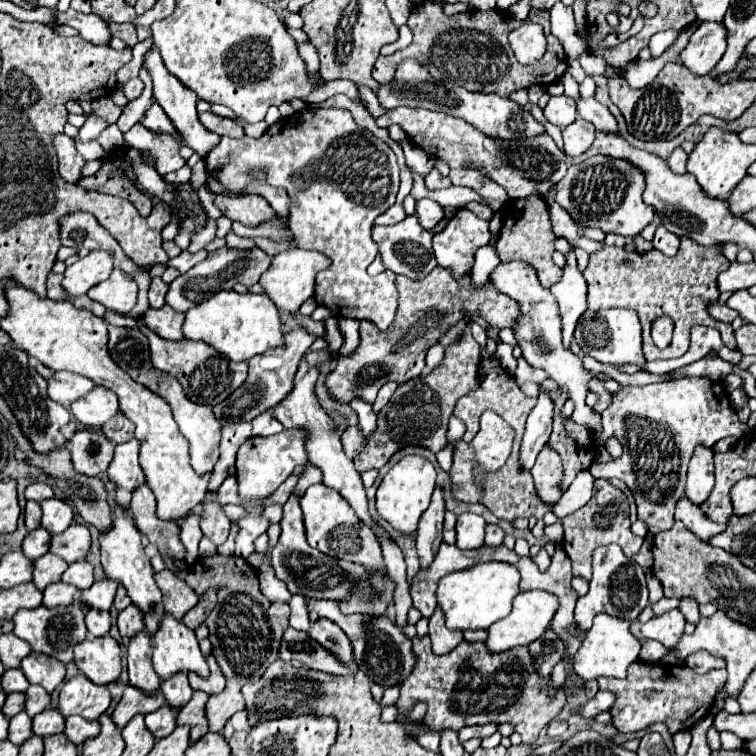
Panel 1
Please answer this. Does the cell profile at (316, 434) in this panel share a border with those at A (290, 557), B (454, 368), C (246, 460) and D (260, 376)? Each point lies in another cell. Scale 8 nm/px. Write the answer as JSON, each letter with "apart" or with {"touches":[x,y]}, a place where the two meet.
{"A":{"touches":[317,469]},"B":{"touches":[355,467]},"C":{"touches":[305,439]},"D":{"touches":[293,383]}}

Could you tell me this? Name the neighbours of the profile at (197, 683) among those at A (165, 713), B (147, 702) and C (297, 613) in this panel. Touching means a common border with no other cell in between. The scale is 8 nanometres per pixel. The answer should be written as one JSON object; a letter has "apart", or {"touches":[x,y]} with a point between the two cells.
{"A":"apart","B":"apart","C":"apart"}

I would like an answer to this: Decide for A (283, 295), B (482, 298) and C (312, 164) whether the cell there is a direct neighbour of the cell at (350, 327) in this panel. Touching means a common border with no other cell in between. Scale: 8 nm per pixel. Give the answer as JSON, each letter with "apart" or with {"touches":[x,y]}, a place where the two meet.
{"A":"apart","B":{"touches":[358,343]},"C":{"touches":[349,317]}}

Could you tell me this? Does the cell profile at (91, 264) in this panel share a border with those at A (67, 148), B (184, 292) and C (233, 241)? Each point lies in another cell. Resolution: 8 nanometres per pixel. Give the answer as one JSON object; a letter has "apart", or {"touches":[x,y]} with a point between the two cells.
{"A":"apart","B":"apart","C":"apart"}

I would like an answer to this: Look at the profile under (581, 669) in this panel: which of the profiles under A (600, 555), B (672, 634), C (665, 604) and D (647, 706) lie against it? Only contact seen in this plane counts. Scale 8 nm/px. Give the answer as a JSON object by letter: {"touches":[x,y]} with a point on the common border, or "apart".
{"A":{"touches":[607,615]},"B":{"touches":[633,634]},"C":"apart","D":{"touches":[616,677]}}

